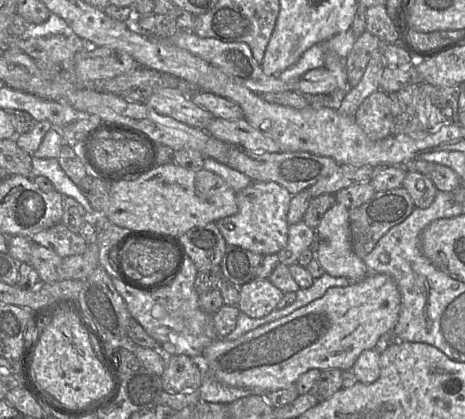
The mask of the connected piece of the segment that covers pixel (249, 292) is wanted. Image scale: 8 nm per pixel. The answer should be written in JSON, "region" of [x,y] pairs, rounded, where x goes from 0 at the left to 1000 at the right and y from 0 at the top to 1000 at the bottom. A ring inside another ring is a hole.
{"region":[[[544,663],[514,687],[514,740],[540,759],[563,759],[594,737],[611,699],[581,668]]]}

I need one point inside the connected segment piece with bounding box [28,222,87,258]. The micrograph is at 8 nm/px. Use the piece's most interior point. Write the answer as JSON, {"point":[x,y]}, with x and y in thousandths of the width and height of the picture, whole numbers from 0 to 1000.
{"point":[125,568]}

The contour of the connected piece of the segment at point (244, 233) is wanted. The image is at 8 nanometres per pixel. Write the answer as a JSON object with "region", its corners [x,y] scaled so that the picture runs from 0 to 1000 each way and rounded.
{"region":[[[544,432],[508,461],[512,506],[465,527],[465,537],[490,585],[512,587],[548,604],[596,606],[619,578],[619,501],[628,465],[591,434]]]}

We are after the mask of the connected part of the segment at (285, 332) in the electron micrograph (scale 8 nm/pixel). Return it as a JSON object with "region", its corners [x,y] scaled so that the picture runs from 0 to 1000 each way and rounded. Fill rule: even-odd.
{"region":[[[794,652],[746,683],[710,685],[686,714],[505,811],[465,809],[434,840],[432,869],[477,916],[566,940],[634,919],[669,881],[751,883],[781,838],[819,833],[824,802],[841,797],[852,778],[860,726],[860,697],[847,668],[830,654]]]}

